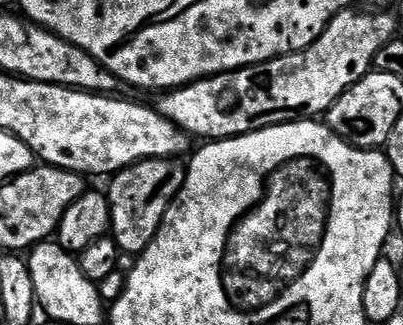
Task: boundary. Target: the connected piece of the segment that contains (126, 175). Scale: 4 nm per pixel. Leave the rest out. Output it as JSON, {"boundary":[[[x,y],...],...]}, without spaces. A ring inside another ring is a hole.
{"boundary":[[[181,158],[141,160],[116,173],[108,181],[107,195],[113,218],[111,236],[117,241],[122,253],[140,254],[156,238],[169,215],[169,209],[181,193],[181,187],[185,185],[186,171],[186,161]]]}

